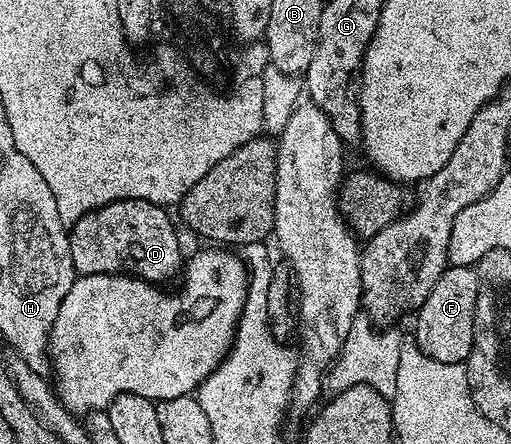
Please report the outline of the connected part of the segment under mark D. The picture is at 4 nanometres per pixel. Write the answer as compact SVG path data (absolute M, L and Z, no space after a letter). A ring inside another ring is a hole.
M122 199L121 201L111 201L106 203L101 209L91 209L82 219L78 219L73 223L68 229L68 242L70 243L70 255L72 256L72 262L76 268L77 274L79 276L85 277L86 275L102 275L103 273L122 273L125 275L131 275L133 277L139 277L141 281L151 281L153 283L165 283L172 276L179 274L182 269L182 257L180 261L180 237L176 234L176 229L178 230L177 222L174 220L167 208L163 205L155 205L150 203L146 199Z

